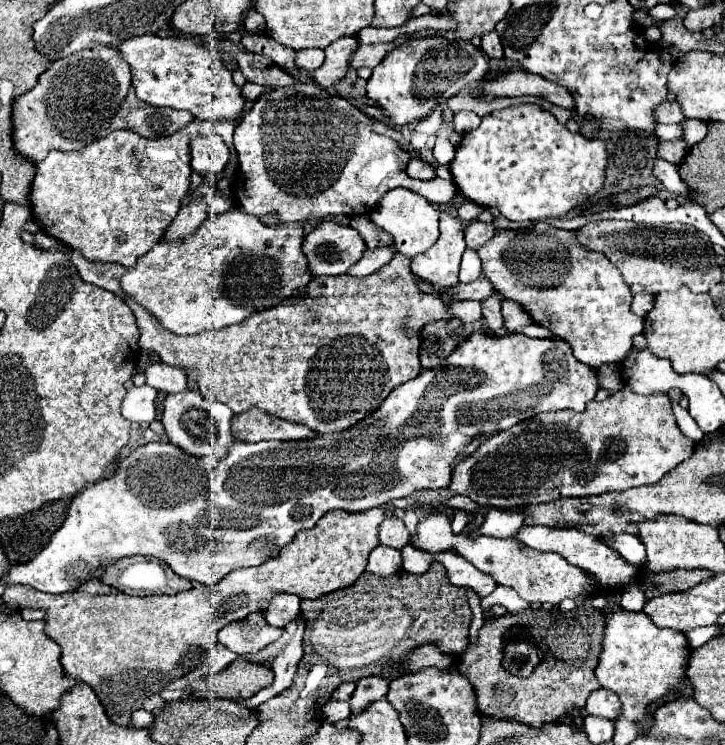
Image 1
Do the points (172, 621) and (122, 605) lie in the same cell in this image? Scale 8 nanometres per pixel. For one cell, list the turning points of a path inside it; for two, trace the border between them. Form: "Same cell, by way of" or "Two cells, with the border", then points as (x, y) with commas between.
Same cell, by way of (147, 616)

